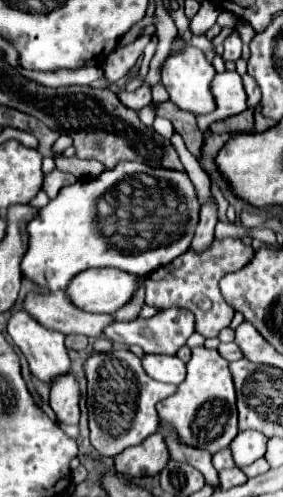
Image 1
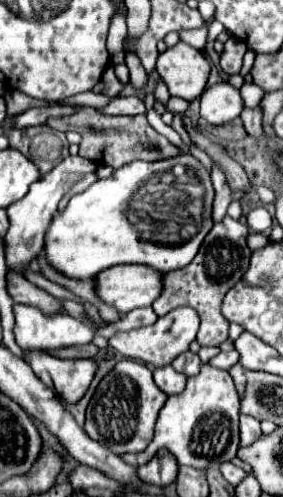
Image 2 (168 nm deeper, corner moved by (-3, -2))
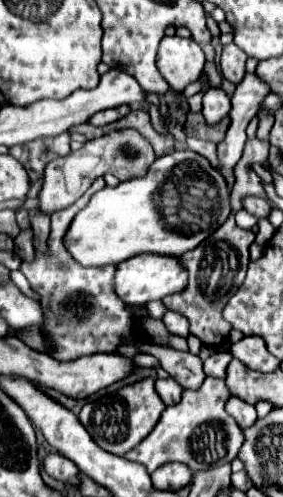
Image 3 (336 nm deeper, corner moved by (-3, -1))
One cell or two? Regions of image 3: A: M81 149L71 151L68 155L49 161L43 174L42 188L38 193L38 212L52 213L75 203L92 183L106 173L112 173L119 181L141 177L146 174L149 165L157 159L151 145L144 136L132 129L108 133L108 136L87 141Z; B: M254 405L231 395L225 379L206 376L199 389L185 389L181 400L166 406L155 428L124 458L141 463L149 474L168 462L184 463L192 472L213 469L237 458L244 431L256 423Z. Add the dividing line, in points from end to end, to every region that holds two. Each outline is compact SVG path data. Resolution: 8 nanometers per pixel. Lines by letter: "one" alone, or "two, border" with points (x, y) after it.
A: one
B: two, border (231, 395), (227, 399), (224, 408), (243, 431)

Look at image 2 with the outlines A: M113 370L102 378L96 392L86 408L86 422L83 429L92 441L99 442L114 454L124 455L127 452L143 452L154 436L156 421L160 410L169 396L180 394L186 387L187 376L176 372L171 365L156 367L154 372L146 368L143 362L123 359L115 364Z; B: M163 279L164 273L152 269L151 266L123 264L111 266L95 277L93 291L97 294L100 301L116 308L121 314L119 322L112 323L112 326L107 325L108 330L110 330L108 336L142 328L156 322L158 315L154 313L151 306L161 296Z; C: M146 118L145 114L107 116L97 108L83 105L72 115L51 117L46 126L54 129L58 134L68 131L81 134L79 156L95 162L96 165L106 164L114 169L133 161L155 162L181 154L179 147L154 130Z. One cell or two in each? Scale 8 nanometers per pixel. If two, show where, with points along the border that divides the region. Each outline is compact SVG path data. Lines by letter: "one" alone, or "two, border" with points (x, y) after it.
A: two, border (153, 372), (153, 381), (168, 396)
B: two, border (150, 306), (134, 308), (121, 315)
C: one

